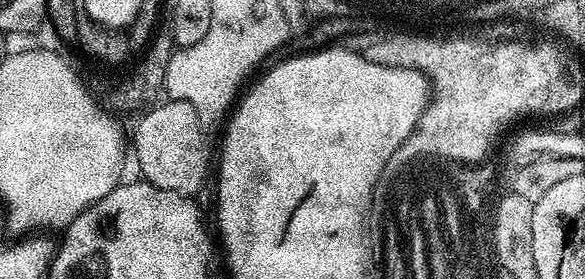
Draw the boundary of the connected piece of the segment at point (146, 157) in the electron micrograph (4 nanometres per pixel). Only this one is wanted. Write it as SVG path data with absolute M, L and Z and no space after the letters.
M165 99L162 105L156 105L140 114L141 122L138 123L137 130L131 133L131 149L132 152L133 149L137 152L140 176L150 185L192 198L197 195L193 193L204 187L205 176L209 173L209 149L205 146L206 130L191 103Z

